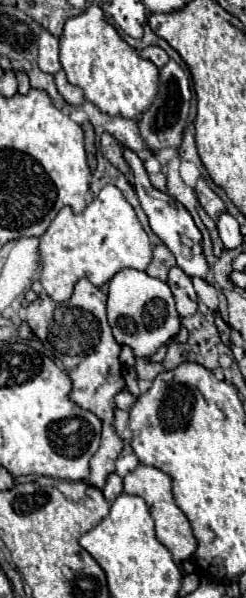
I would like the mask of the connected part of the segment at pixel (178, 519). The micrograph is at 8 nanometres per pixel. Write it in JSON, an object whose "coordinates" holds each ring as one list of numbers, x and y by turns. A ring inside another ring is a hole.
{"coordinates":[[137,465,129,475,125,475,123,479,123,491,125,493,131,493,131,495,139,495,147,501,147,507,151,511,151,517,155,521,155,533,157,533,157,539,171,551,175,563,181,563,185,561,187,557,191,557,191,553,195,551,197,547,197,539,191,531,191,525,189,525,189,519,185,517,185,513,175,505,175,499,173,499,173,481,167,473,155,469,155,467,149,467,149,465]]}

